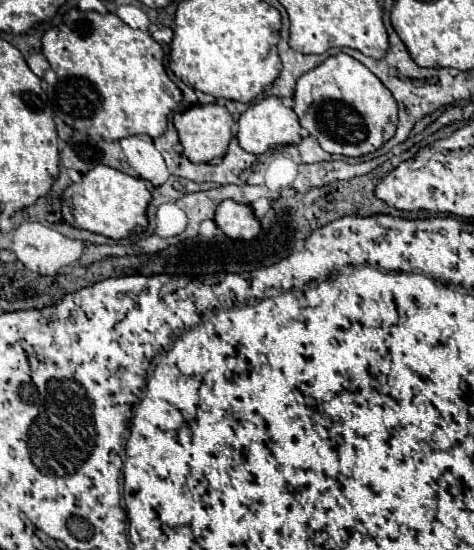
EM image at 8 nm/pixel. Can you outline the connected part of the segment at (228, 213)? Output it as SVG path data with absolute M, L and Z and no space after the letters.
M225 199L215 211L217 227L231 239L253 239L261 231L261 223L253 209L245 203Z

